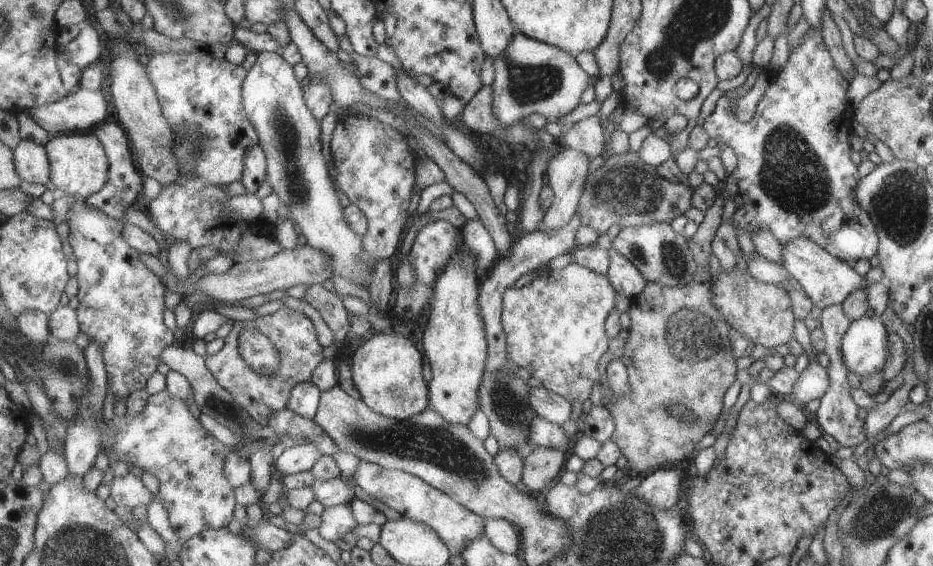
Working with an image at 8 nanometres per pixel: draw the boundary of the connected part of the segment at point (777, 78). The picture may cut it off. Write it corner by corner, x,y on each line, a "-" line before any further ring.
809,28
801,42
789,50
789,58
781,70
770,73
768,81
767,89
757,102
749,122
739,122
729,106
729,99
720,97
702,125
705,132
716,137
717,144
731,148
737,160
737,166
728,176
735,178
743,202
740,207
735,207
732,229
737,226
749,236
755,230
767,230
781,245
793,238
805,238
815,242
830,256
851,265
857,260
868,260
876,254
878,237
869,216
853,197
860,177
857,167
850,160
852,149
848,137
854,110
845,96
850,82
835,68
819,30

